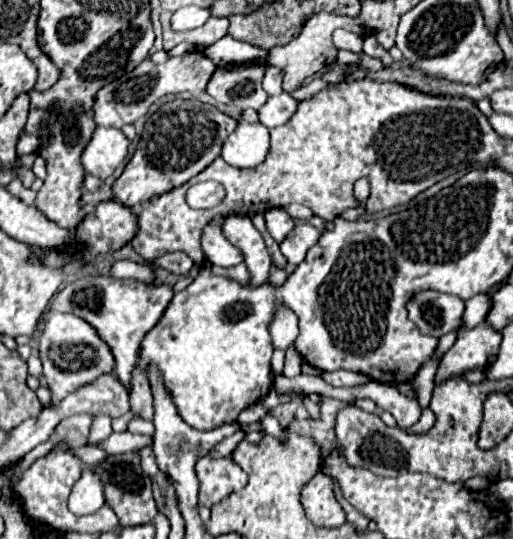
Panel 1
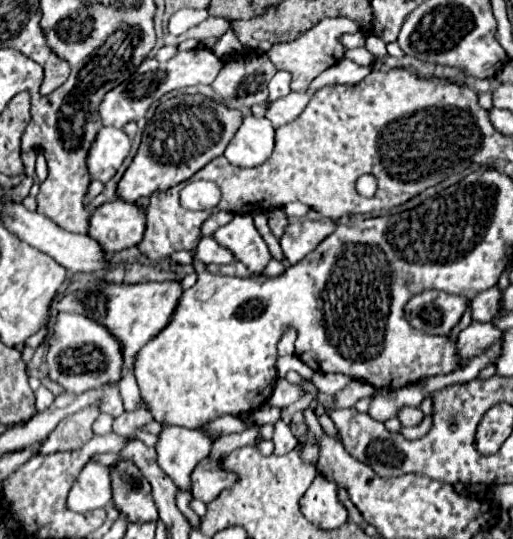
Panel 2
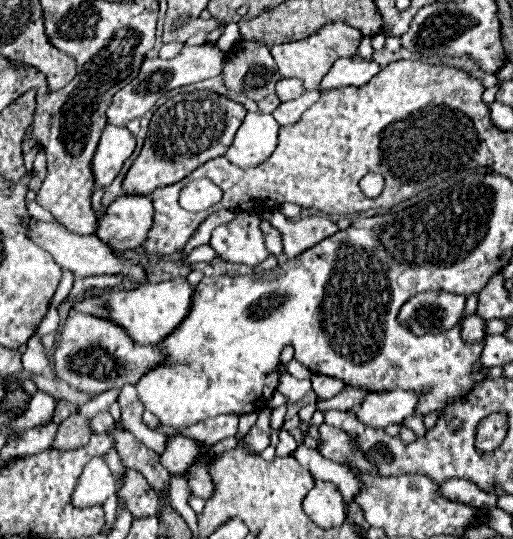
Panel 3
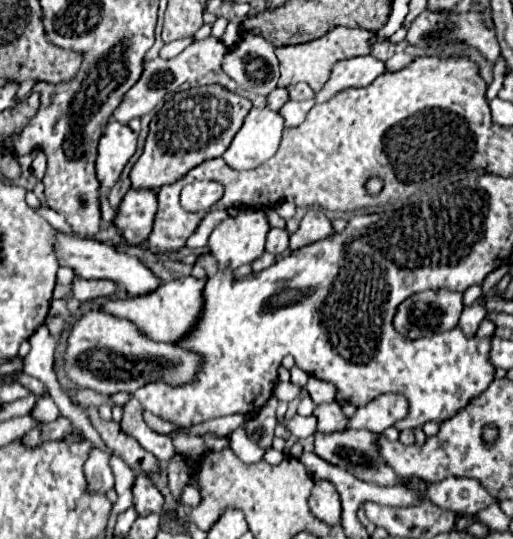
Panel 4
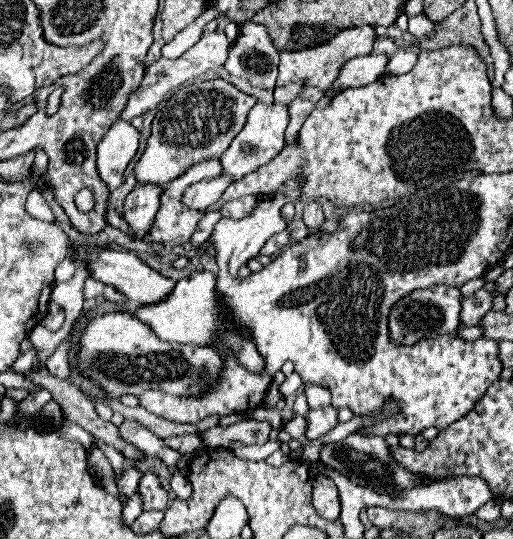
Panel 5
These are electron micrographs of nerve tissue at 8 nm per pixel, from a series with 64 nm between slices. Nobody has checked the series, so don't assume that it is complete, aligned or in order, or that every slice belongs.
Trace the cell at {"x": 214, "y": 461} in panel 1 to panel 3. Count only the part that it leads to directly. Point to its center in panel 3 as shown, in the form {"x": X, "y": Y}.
{"x": 201, "y": 486}

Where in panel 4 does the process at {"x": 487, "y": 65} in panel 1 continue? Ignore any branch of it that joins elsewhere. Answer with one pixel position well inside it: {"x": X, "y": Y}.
{"x": 432, "y": 29}

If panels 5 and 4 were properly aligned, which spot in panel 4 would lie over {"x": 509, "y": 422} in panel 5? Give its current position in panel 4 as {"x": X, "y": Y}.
{"x": 509, "y": 422}

